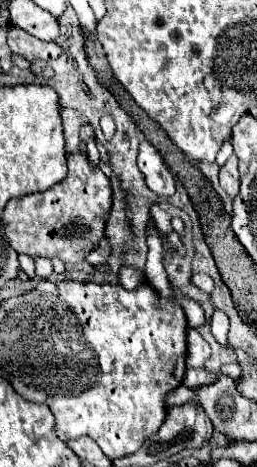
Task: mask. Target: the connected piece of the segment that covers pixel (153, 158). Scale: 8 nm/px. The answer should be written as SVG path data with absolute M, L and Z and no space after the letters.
M147 153L139 159L139 169L145 175L147 187L161 195L161 197L169 197L175 193L175 179L171 175L171 171L167 169L167 165L163 163L163 159L157 153Z

